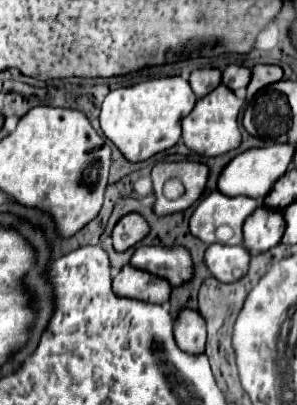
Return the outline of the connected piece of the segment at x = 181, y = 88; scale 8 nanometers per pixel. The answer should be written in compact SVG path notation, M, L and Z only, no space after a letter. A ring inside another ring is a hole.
M181 76L147 80L107 94L101 106L101 130L129 162L145 162L151 156L173 148L181 138L181 120L193 110L197 98Z

